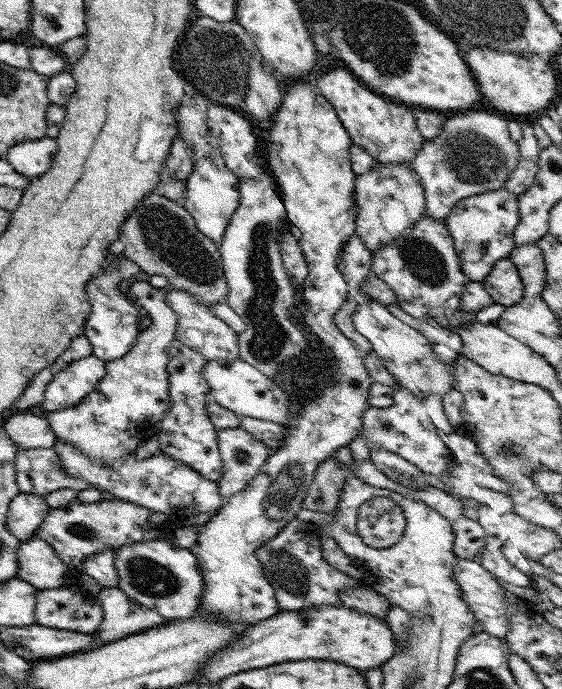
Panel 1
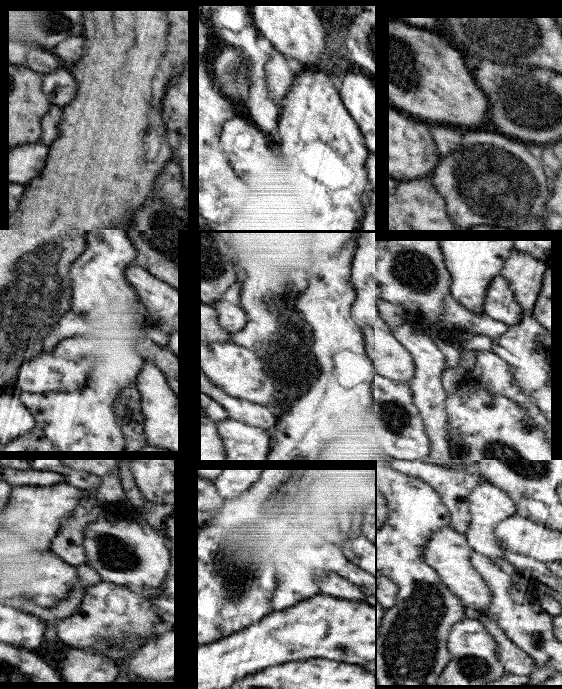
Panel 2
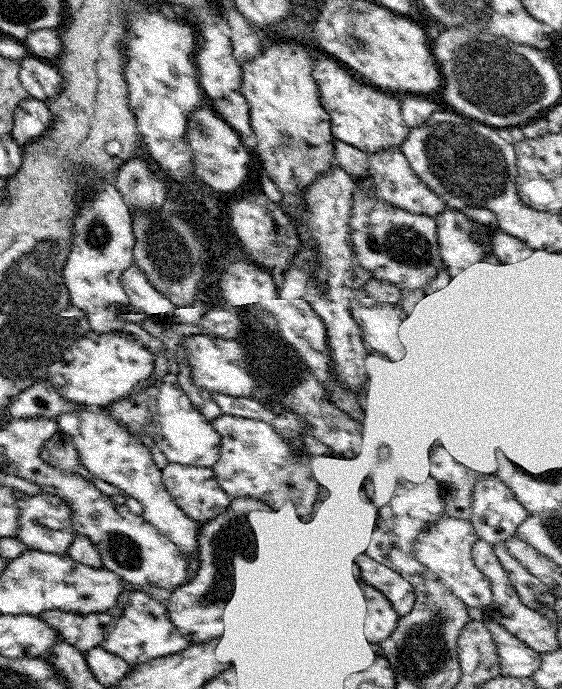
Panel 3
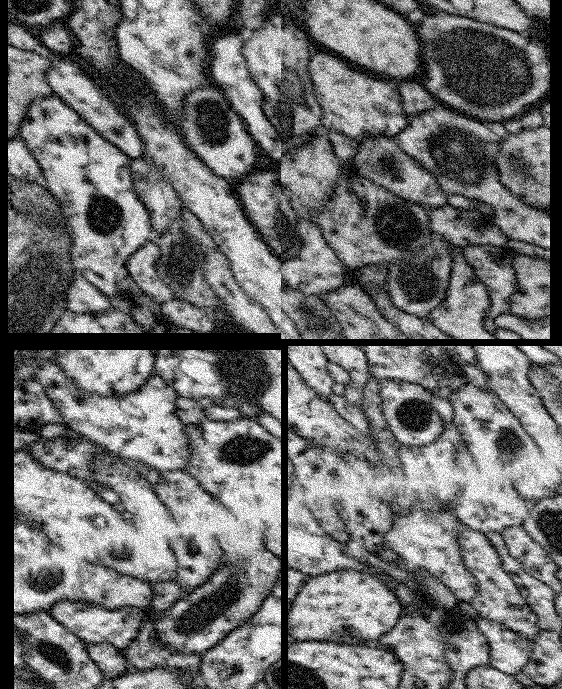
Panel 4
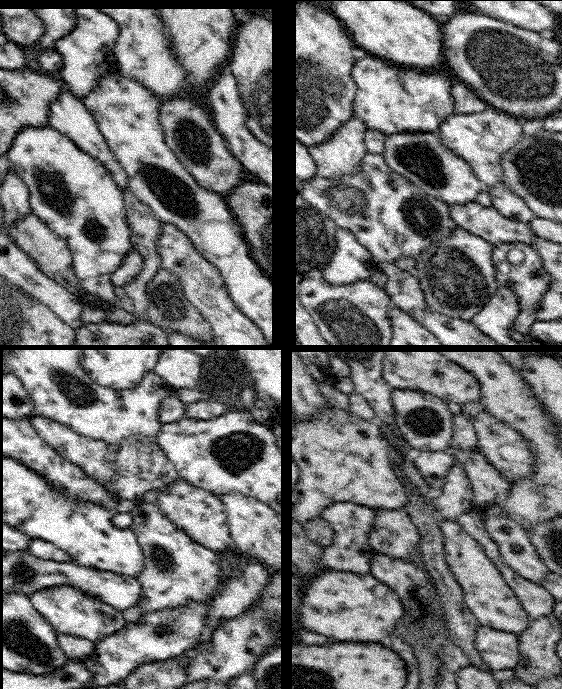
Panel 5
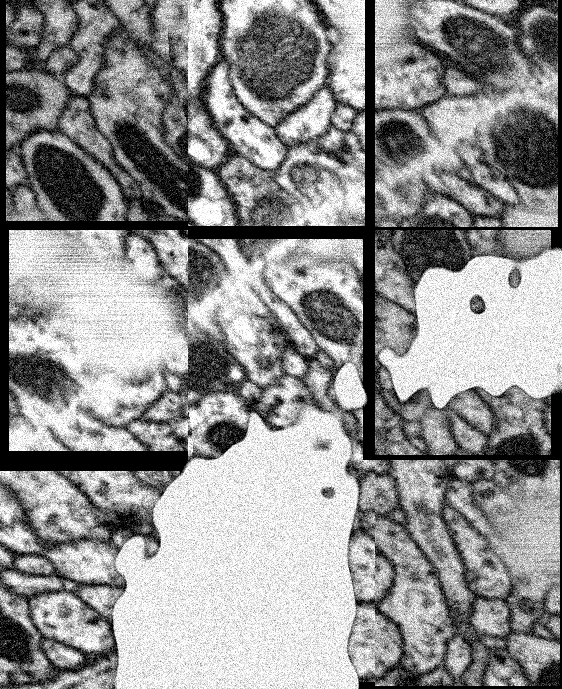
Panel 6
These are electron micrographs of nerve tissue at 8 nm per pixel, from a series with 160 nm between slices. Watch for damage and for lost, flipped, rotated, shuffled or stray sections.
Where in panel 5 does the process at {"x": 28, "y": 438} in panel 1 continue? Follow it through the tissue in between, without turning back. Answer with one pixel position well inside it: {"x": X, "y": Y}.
{"x": 22, "y": 498}

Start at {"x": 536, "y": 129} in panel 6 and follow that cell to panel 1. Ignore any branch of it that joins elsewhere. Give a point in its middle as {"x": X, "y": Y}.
{"x": 554, "y": 183}

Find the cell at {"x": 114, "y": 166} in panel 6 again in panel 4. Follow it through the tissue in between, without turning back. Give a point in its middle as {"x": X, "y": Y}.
{"x": 68, "y": 81}

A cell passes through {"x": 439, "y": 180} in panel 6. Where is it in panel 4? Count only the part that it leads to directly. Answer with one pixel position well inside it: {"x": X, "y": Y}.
{"x": 462, "y": 227}

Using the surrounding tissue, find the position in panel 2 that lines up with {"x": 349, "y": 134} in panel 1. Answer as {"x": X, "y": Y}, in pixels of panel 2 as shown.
{"x": 369, "y": 150}

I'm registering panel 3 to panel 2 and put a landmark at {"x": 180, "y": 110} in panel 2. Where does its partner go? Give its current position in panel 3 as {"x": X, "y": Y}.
{"x": 157, "y": 98}

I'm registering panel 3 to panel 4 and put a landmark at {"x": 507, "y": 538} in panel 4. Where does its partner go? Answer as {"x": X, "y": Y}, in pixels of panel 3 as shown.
{"x": 507, "y": 539}

